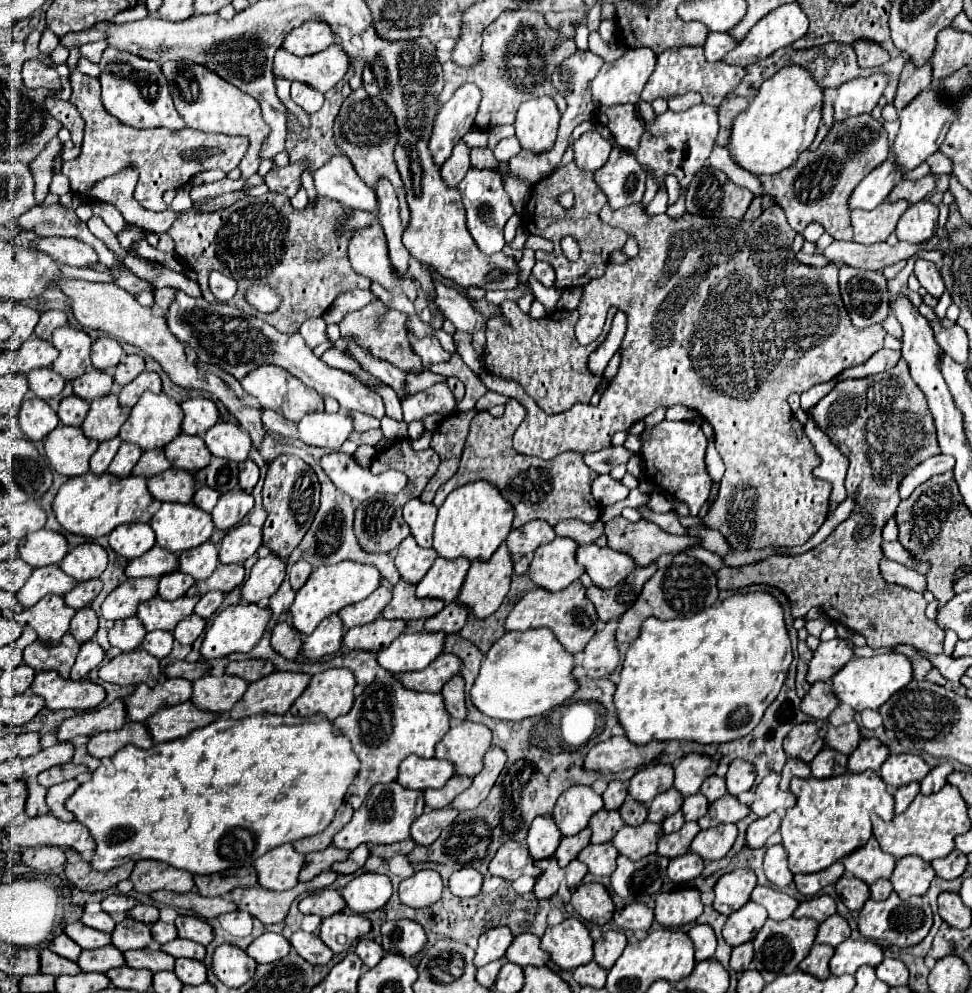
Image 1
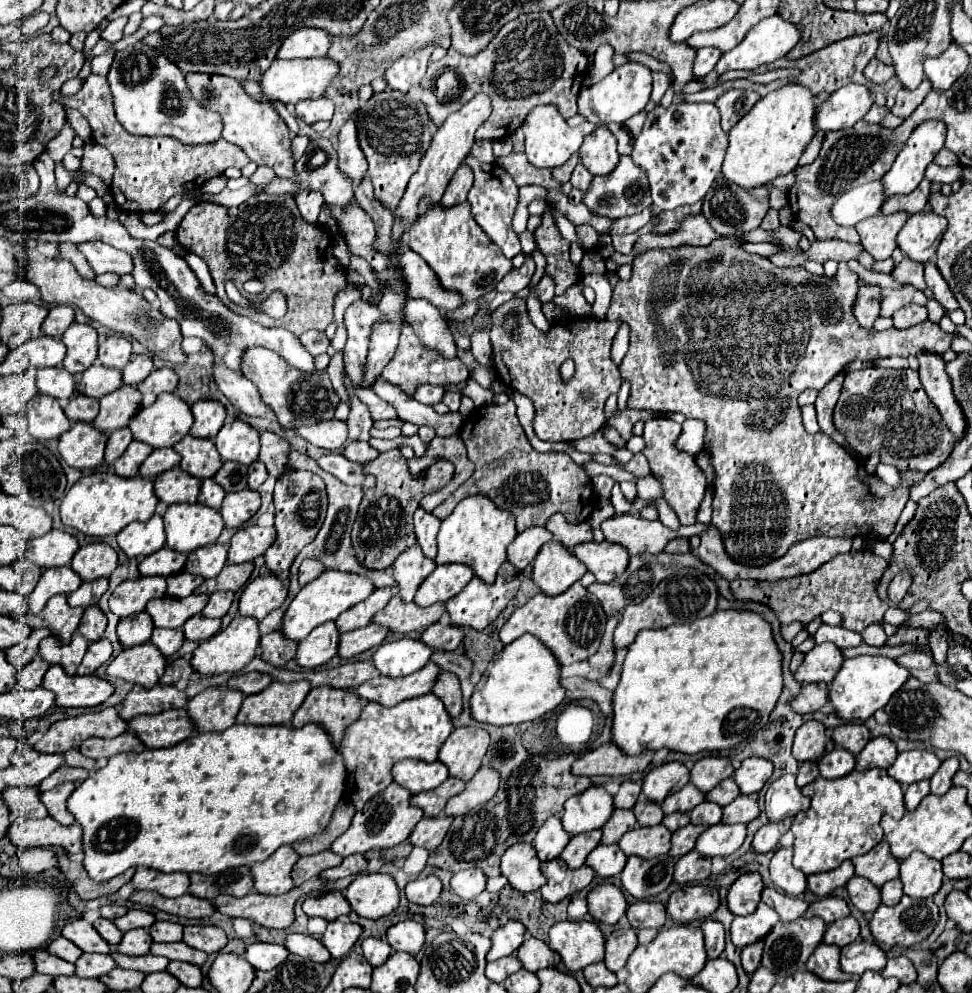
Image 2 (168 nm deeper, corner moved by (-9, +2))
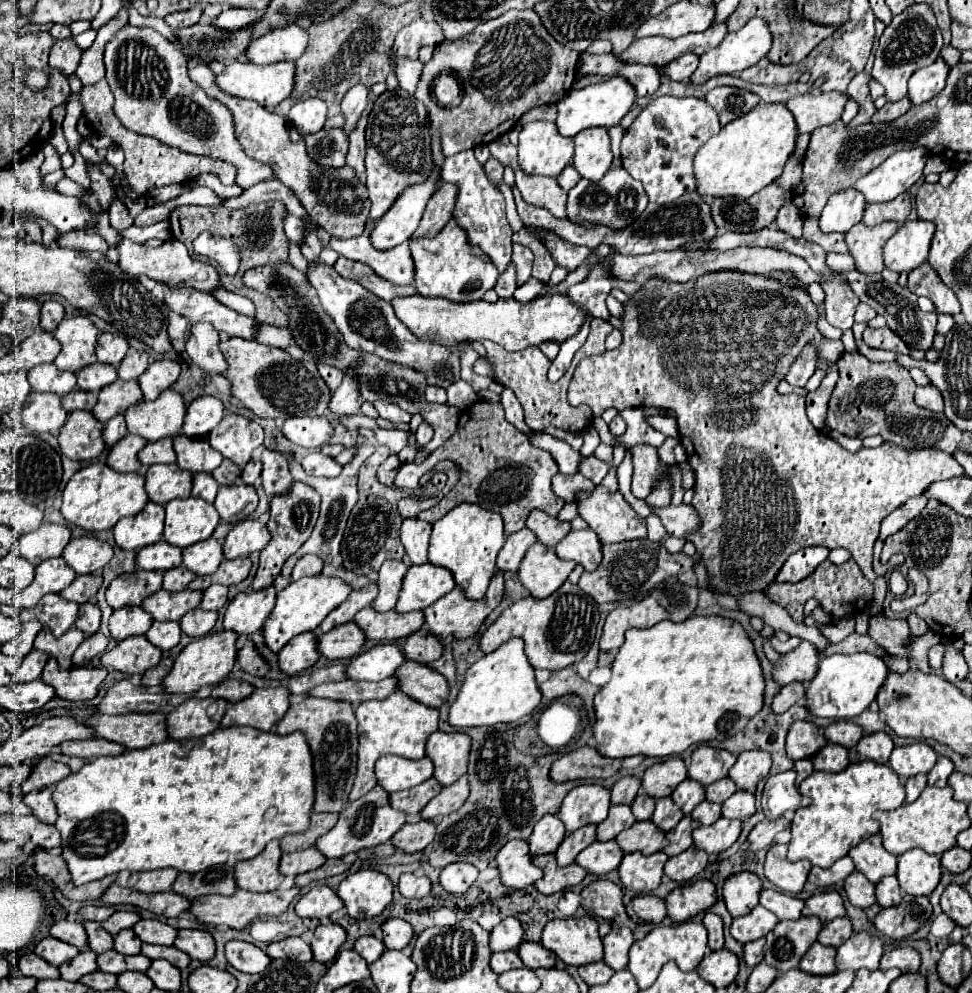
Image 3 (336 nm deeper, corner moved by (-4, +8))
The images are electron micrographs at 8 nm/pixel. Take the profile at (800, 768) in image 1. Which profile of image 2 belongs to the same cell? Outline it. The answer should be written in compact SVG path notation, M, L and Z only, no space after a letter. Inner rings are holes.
M804 761L804 763L800 763L798 773L796 773L796 785L804 787L810 781L814 781L816 777L818 777L818 765L812 761Z

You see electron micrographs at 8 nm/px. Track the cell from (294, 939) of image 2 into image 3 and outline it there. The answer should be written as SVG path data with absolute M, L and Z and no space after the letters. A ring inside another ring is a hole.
M287 937L267 945L265 953L271 959L293 959L293 961L311 961L313 953L301 937Z

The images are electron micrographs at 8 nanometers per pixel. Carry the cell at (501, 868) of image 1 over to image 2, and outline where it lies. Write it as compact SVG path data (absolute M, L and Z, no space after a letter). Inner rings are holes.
M516 843L508 847L502 855L500 871L508 883L522 893L538 891L546 883L546 877L540 871L540 859L530 843Z

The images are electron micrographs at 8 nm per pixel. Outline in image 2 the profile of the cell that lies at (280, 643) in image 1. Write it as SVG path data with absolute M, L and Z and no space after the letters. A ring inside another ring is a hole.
M280 631L262 635L260 645L262 645L262 659L276 667L284 667L290 659L294 659L298 649L298 643L292 639L284 639L284 633Z

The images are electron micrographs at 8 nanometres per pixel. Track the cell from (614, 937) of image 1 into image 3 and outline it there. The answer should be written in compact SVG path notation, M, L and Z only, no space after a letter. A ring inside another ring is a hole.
M613 927L607 937L603 937L605 957L603 961L613 969L621 971L627 967L627 951L633 945L633 933L627 927Z

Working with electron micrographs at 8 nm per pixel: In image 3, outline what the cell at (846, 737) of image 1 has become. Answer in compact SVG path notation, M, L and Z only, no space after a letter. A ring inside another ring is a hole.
M835 721L825 727L825 737L831 743L837 743L837 745L851 749L863 737L863 729L853 721Z

